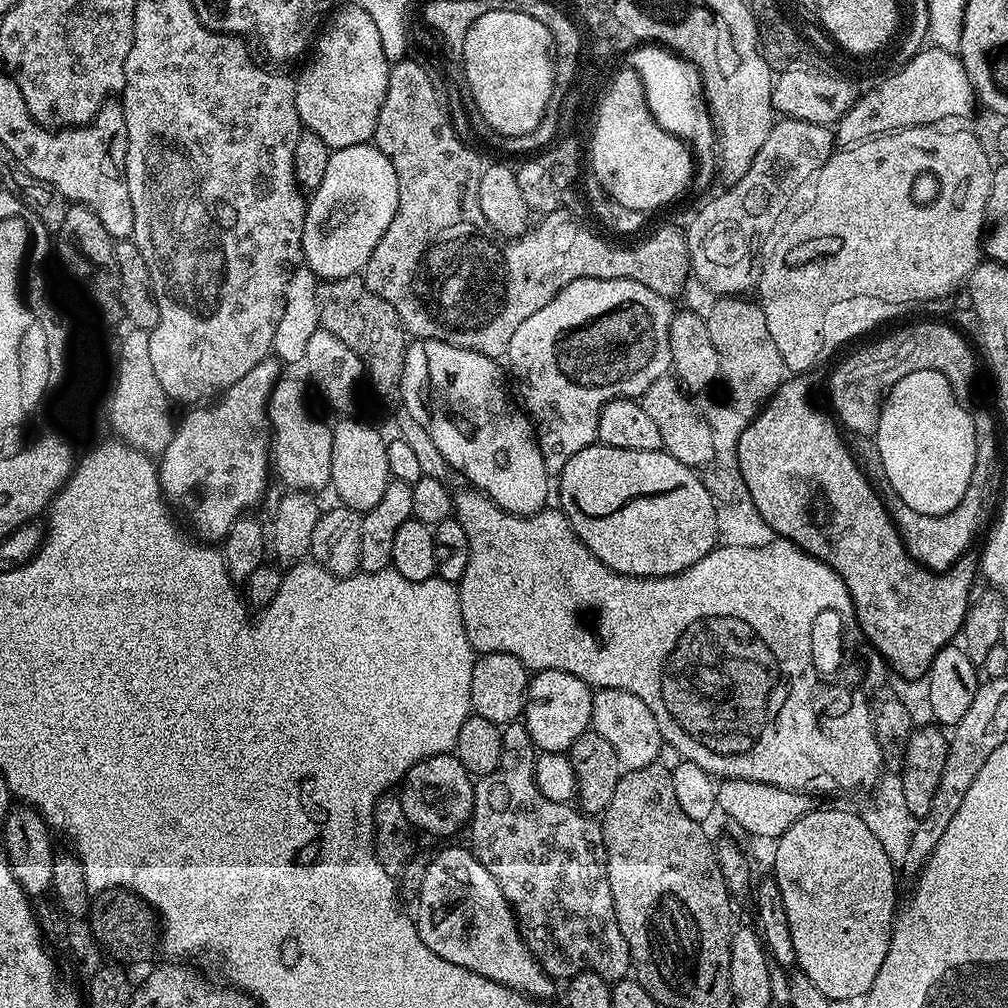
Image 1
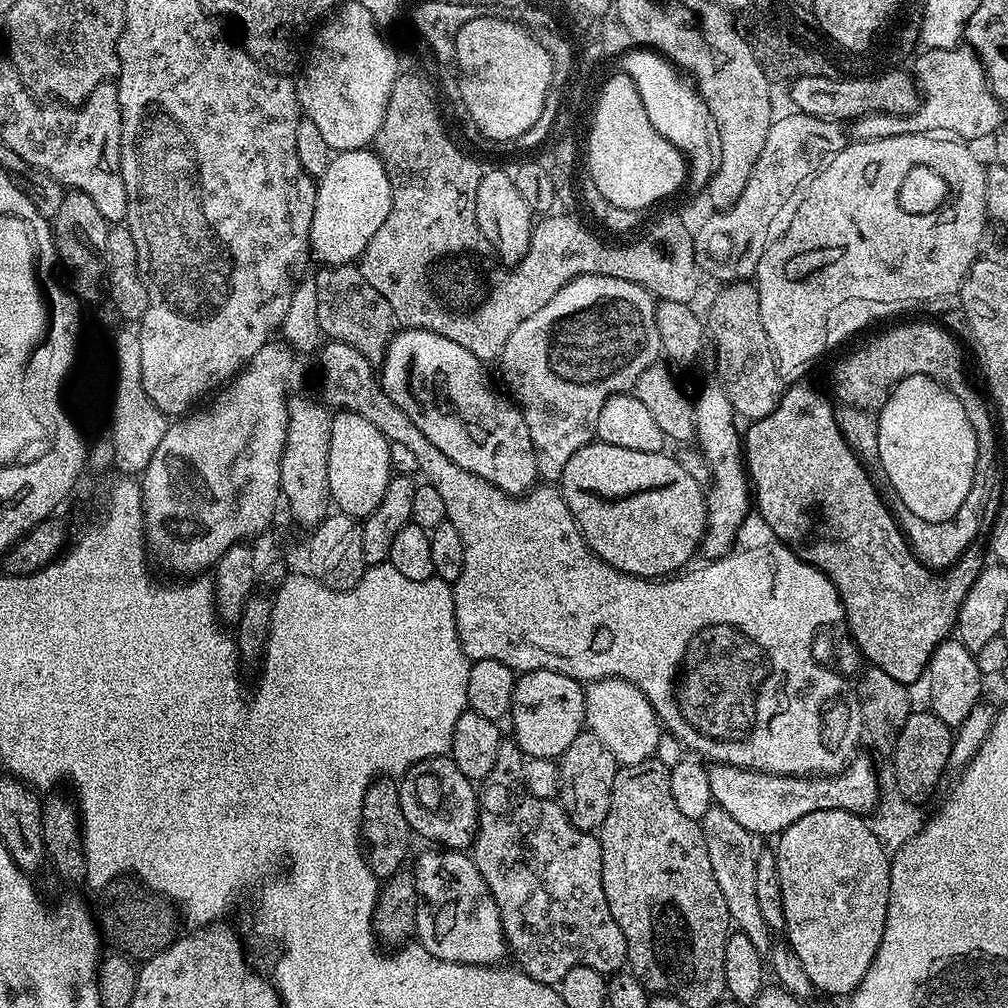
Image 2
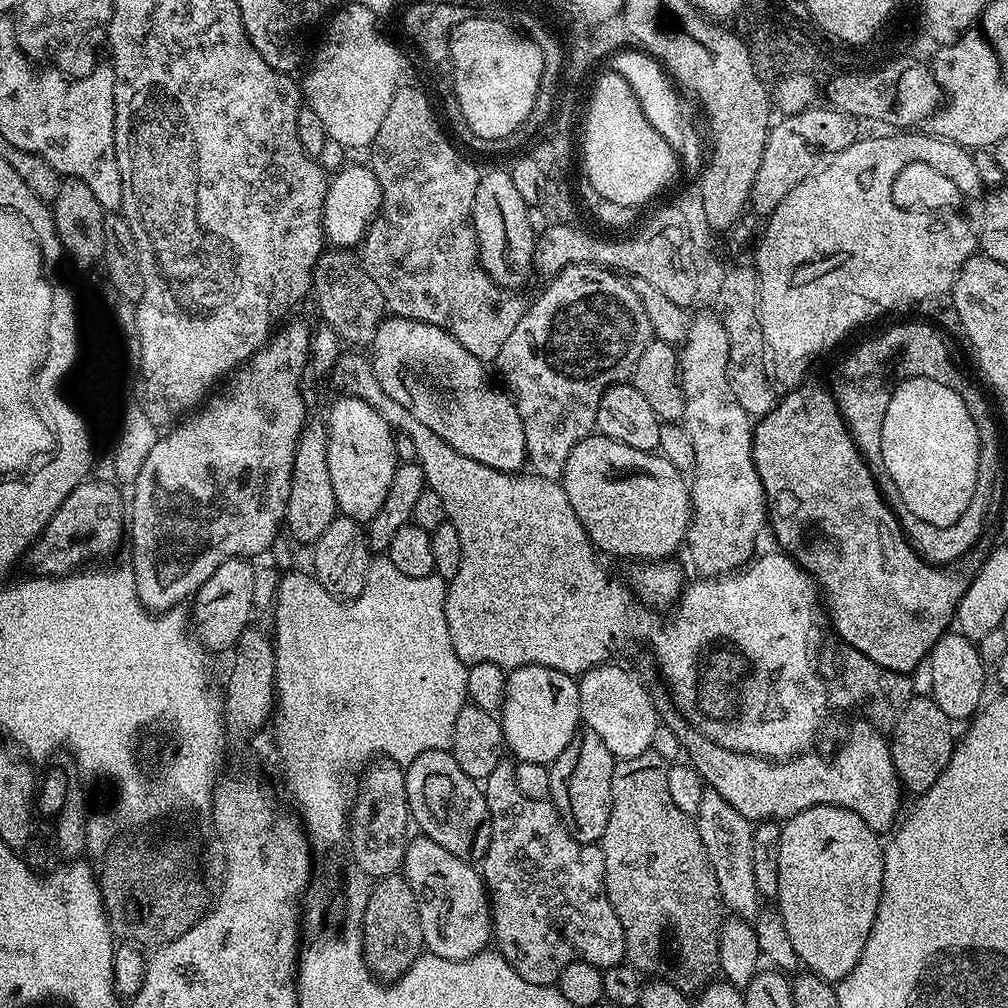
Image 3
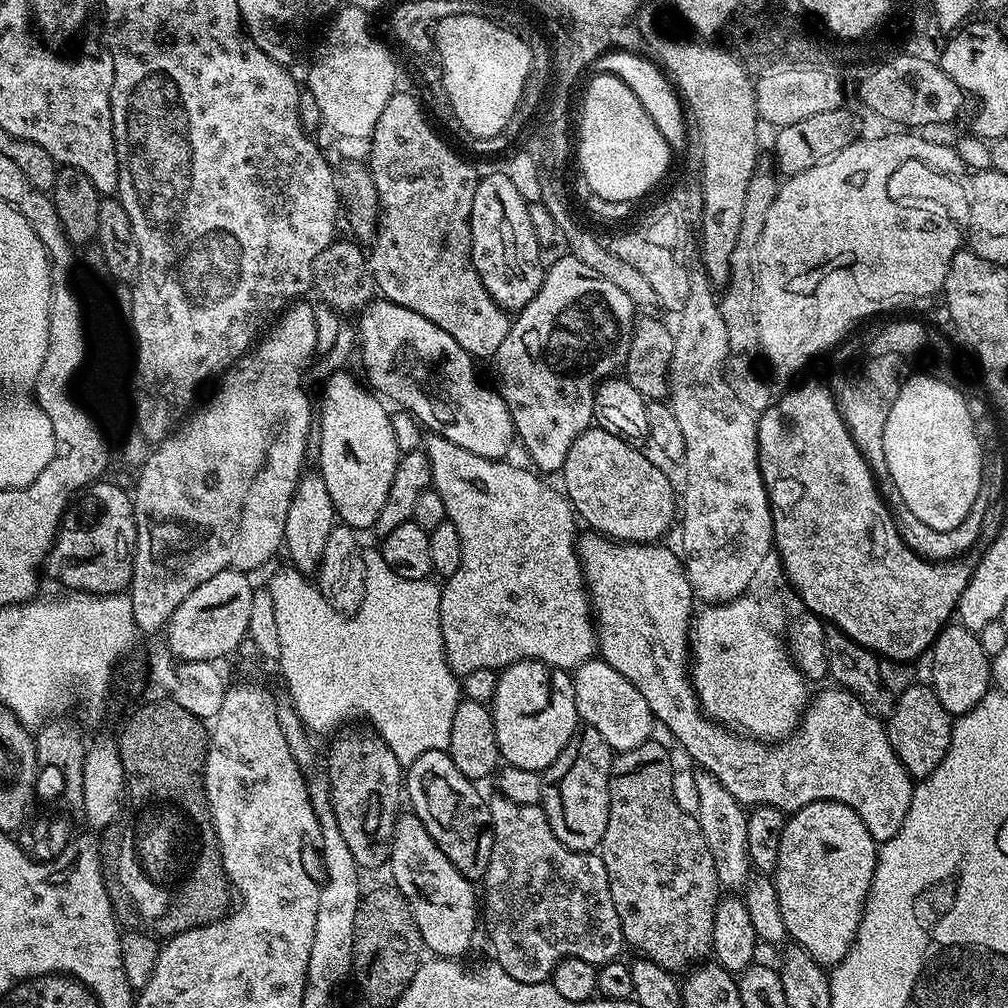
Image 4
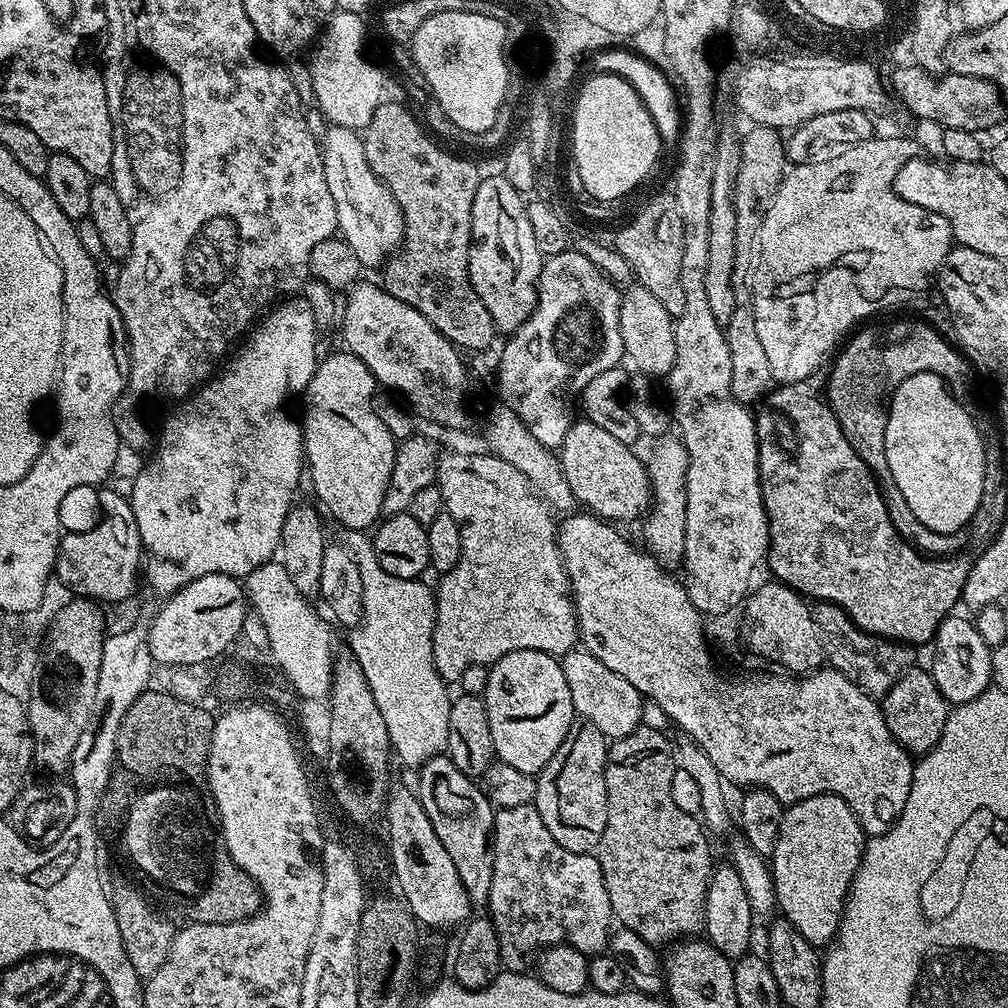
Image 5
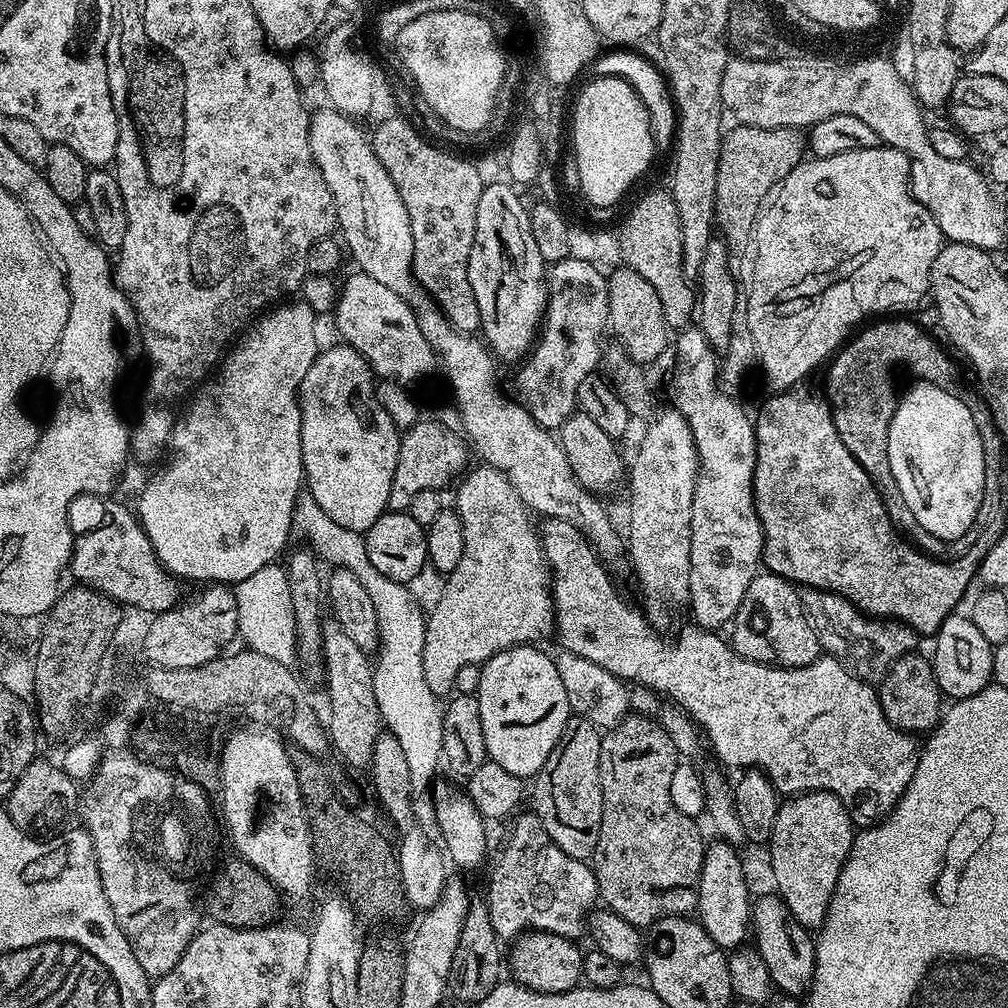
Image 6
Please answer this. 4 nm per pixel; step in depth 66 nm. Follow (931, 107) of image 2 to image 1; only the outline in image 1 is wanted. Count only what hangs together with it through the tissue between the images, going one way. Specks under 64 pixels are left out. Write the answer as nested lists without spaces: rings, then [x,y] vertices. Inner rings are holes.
[[[924,46],[905,62],[897,79],[888,80],[879,91],[872,92],[867,99],[860,101],[847,118],[836,121],[834,140],[840,148],[852,148],[863,140],[896,132],[900,128],[936,126],[944,122],[940,120],[968,116],[977,104],[972,79],[959,55],[955,51]]]

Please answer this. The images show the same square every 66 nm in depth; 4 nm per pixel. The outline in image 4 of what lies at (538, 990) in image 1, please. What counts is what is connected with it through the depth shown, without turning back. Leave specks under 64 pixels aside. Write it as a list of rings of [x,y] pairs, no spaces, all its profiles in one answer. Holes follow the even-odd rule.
[[[401,814],[396,818],[391,868],[391,883],[408,900],[425,949],[440,958],[460,958],[472,944],[476,924],[478,928],[478,892],[472,889],[473,881],[466,879],[454,862],[442,854],[438,842],[430,838],[426,826],[422,826],[415,814]]]

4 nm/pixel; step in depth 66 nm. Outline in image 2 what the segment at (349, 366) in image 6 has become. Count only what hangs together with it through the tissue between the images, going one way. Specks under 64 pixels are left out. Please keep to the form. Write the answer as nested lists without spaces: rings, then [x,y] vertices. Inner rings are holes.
[[[343,410],[332,416],[330,430],[330,490],[328,491],[331,503],[347,516],[363,518],[369,516],[382,502],[382,494],[386,494],[386,486],[394,469],[390,462],[390,441],[362,414],[354,414]]]

